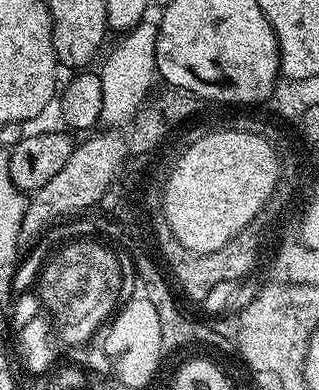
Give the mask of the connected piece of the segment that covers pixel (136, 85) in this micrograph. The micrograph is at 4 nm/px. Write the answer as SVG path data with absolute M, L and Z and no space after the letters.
M147 18L135 28L121 37L122 40L106 56L106 61L100 67L102 81L100 87L104 90L104 110L100 110L99 125L106 130L121 129L121 124L129 125L134 116L134 110L147 103L151 95L150 87L156 81L156 42L158 41L158 24Z

